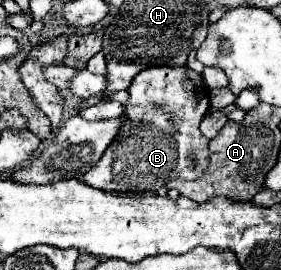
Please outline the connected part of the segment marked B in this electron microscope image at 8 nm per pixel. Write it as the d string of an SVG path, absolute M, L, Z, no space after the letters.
M187 65L175 69L175 67L151 67L143 69L143 73L135 75L135 81L131 81L129 89L129 101L123 105L123 129L119 129L119 137L105 149L103 157L95 167L91 167L83 175L83 183L103 189L103 191L157 191L171 179L197 179L205 173L209 165L209 149L207 143L209 139L199 131L199 125L209 109L209 89L203 85L203 77L195 71L191 71Z

